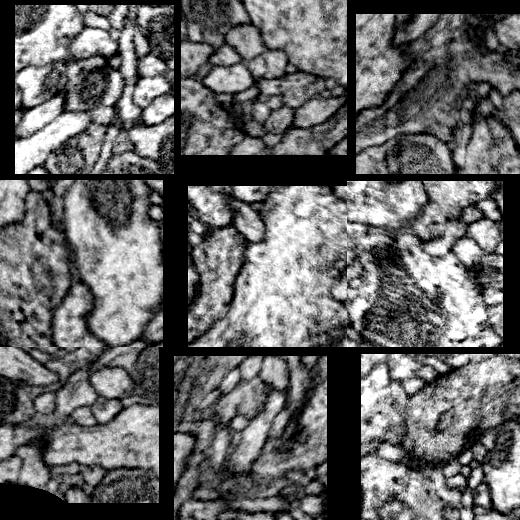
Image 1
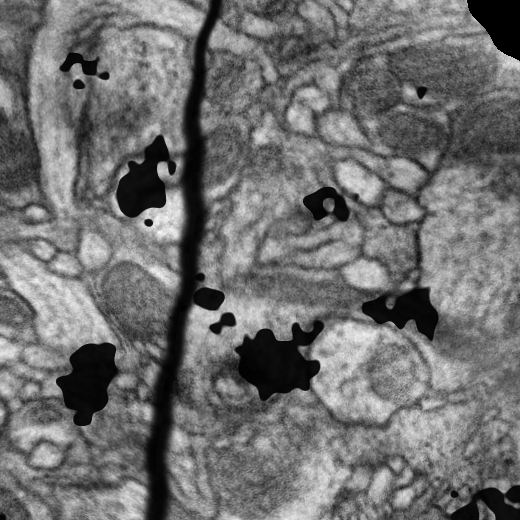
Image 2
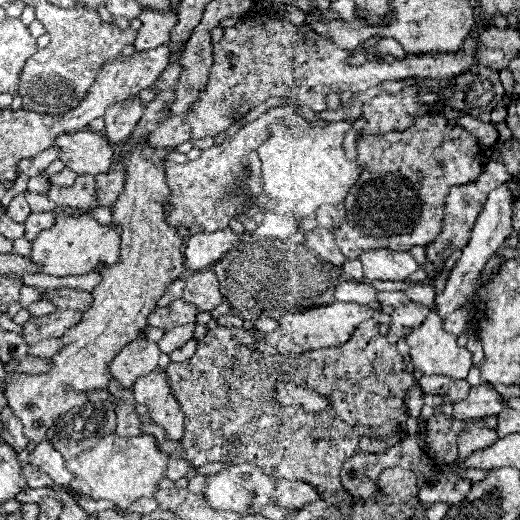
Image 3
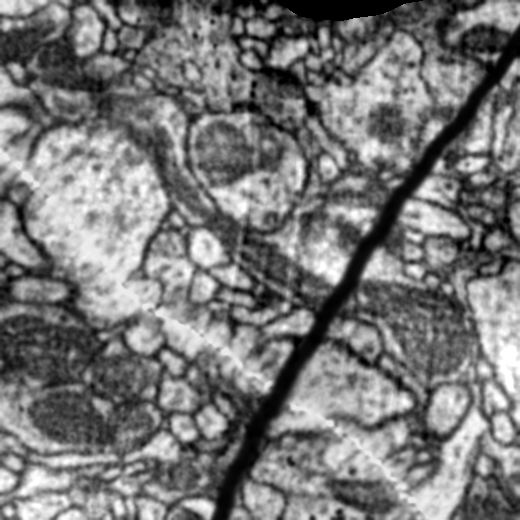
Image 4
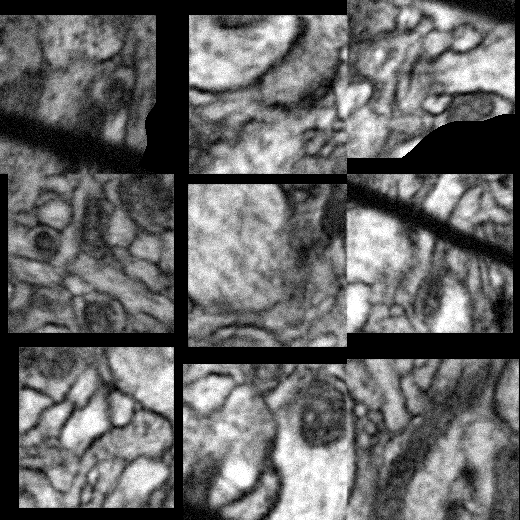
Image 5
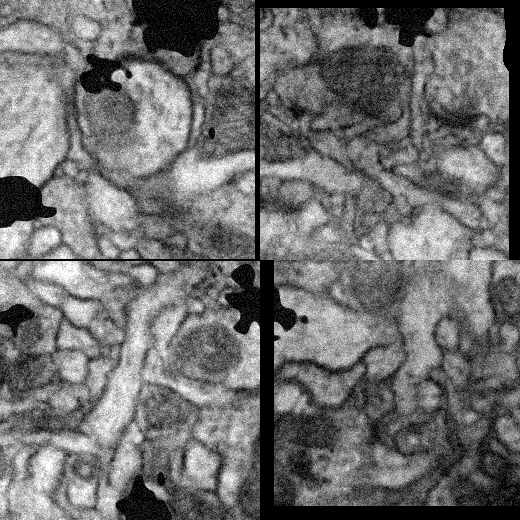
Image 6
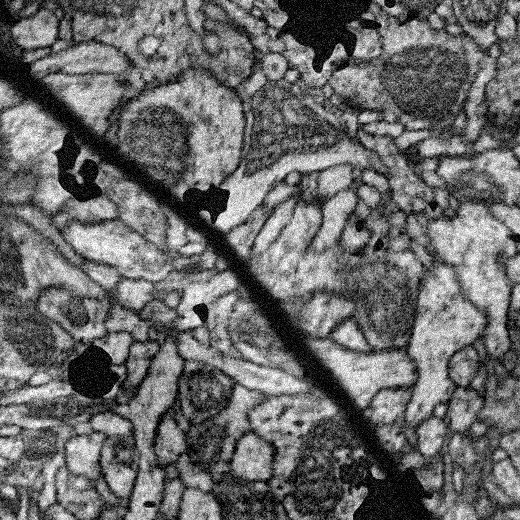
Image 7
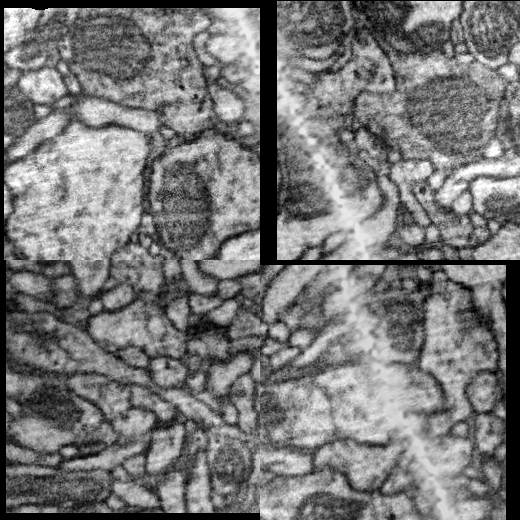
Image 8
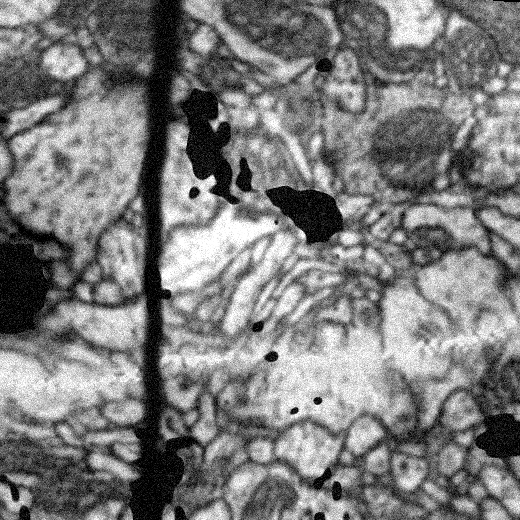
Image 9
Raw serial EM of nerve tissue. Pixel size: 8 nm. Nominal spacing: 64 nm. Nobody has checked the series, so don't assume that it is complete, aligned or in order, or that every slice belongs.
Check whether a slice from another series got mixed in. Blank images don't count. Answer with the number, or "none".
3

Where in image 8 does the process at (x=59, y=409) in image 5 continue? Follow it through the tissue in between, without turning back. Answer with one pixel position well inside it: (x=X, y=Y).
(x=166, y=371)

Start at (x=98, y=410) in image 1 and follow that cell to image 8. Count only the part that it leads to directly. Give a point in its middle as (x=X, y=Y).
(x=486, y=391)

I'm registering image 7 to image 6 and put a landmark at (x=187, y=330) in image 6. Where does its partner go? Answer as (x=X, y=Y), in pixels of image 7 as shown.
(x=240, y=311)

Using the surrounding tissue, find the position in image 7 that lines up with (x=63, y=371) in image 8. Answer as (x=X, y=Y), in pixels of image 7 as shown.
(x=36, y=290)

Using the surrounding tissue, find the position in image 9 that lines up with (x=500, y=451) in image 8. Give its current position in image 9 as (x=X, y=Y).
(x=459, y=472)

